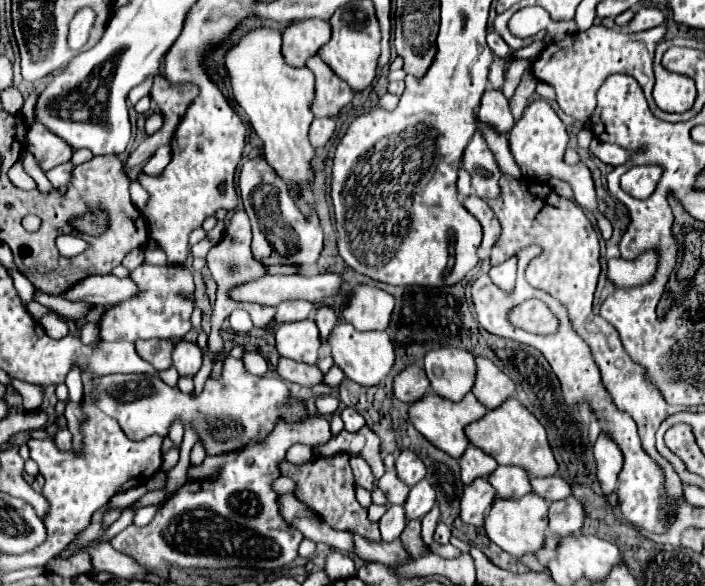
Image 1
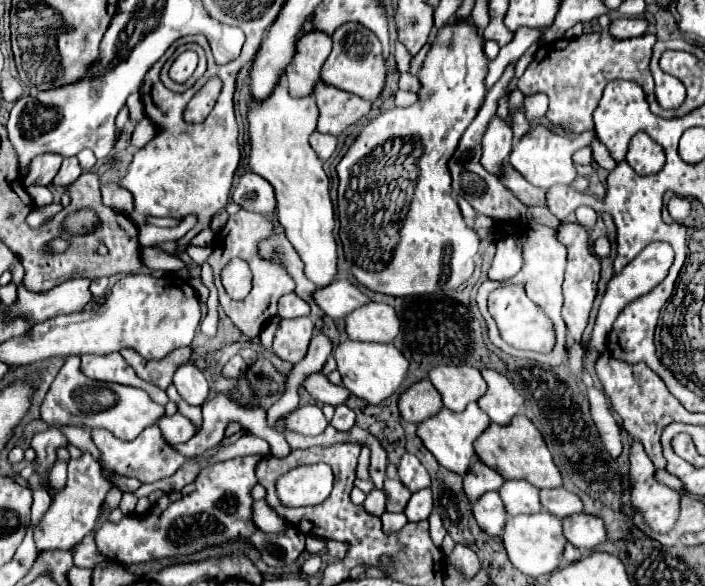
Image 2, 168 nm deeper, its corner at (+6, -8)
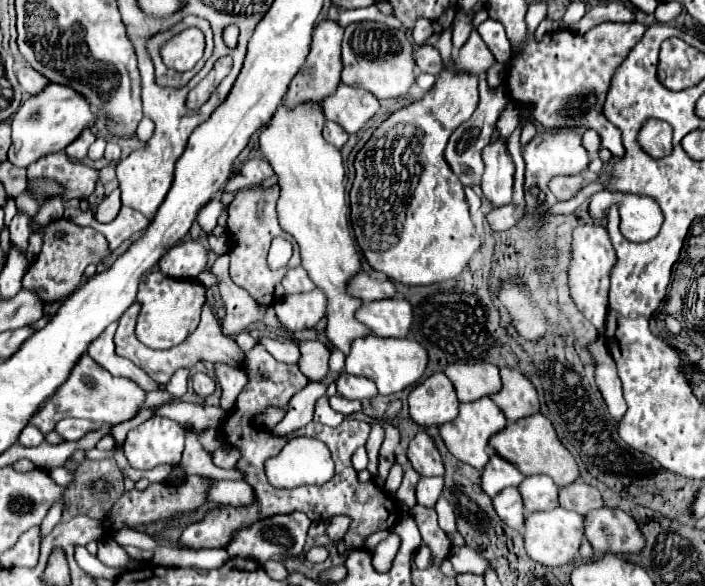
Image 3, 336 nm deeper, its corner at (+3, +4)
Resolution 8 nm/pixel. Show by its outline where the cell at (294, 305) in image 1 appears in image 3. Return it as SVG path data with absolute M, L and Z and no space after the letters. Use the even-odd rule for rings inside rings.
M299 266L287 272L287 276L283 278L283 288L285 288L285 294L303 294L303 292L311 292L315 284L309 280L307 272Z

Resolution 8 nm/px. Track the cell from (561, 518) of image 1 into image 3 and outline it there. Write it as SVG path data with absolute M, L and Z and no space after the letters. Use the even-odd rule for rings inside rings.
M597 508L585 514L585 538L591 542L593 550L597 556L613 552L613 554L637 554L643 550L643 536L633 520L633 516L629 516L627 512L619 510L619 508Z

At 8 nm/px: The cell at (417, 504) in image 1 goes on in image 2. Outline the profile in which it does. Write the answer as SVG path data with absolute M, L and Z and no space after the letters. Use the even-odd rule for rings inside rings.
M424 488L420 492L414 492L404 514L408 516L410 522L418 522L418 520L426 520L432 512L432 490Z

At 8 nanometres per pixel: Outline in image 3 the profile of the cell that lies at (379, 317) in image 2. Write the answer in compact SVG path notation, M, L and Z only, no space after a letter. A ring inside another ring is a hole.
M385 298L375 302L363 302L355 312L355 318L363 322L375 336L407 336L411 328L411 304L405 298Z

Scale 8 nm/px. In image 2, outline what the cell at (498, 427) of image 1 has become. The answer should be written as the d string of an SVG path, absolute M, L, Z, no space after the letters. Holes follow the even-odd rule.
M516 416L508 426L490 424L490 428L474 444L478 458L488 464L492 470L500 472L506 480L526 480L536 488L560 488L562 476L556 464L552 462L550 450L538 432L538 428L526 418Z

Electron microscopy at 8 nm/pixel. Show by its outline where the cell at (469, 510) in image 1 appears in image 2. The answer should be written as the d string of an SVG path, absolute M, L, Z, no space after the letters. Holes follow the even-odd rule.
M488 492L480 496L476 502L472 502L472 512L474 512L474 518L478 520L478 526L486 534L502 536L508 514L504 512L504 502L500 500L498 492Z

